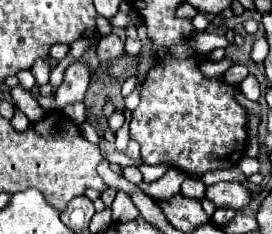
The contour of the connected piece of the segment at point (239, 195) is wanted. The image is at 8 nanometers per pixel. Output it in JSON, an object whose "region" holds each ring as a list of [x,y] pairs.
{"region":[[[218,182],[206,188],[206,198],[210,198],[218,208],[240,210],[252,200],[252,194],[240,182]]]}

